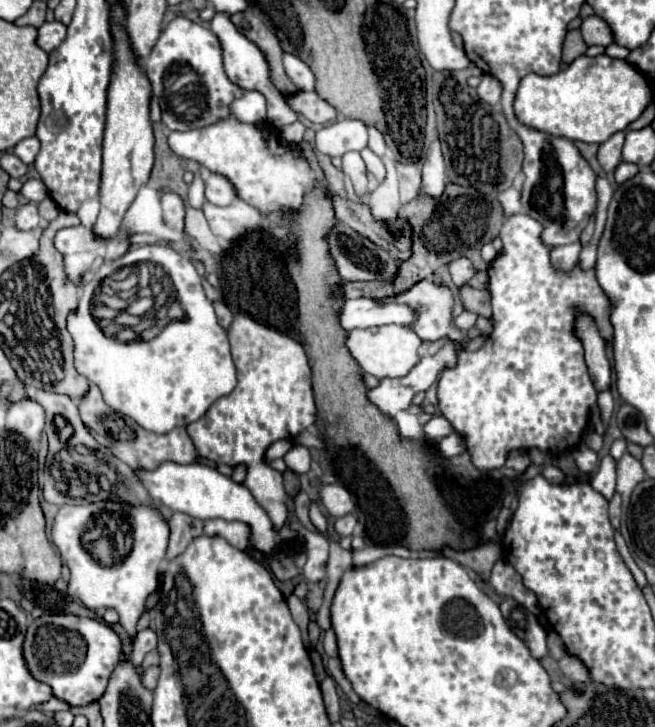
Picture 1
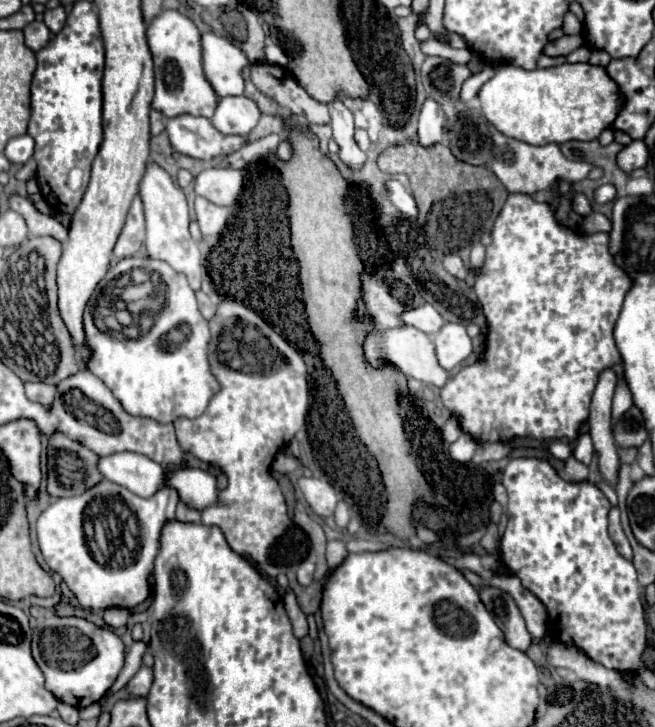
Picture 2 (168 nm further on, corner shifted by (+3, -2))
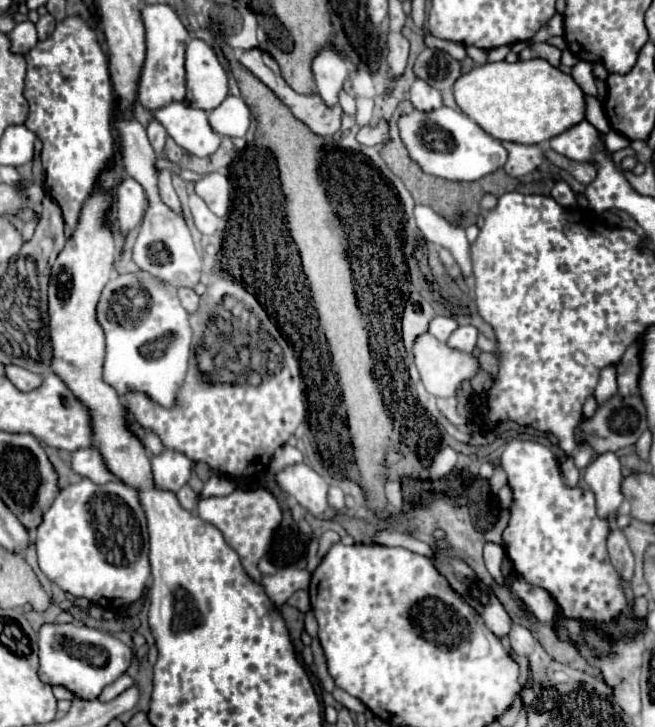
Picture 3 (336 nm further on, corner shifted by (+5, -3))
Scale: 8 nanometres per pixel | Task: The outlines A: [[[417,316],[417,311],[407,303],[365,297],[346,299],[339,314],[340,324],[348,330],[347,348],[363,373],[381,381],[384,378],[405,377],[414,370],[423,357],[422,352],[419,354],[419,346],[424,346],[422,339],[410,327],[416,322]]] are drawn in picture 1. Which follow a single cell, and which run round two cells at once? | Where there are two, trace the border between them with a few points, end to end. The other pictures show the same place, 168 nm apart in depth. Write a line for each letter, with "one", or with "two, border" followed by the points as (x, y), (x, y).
A: two, border (409, 325), (389, 323), (355, 328), (348, 331)

